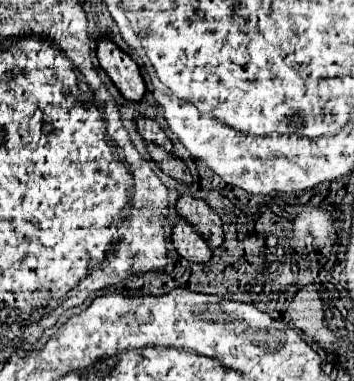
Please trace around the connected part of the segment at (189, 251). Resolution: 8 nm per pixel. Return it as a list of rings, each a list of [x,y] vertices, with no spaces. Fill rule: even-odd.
[[[182,219],[174,227],[172,243],[174,243],[178,255],[192,263],[208,263],[212,257],[212,249],[206,247],[206,241],[198,239],[198,235],[194,235],[194,229],[186,227],[186,223],[182,223]]]

